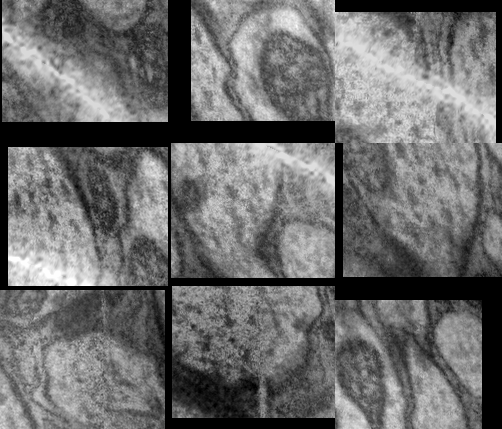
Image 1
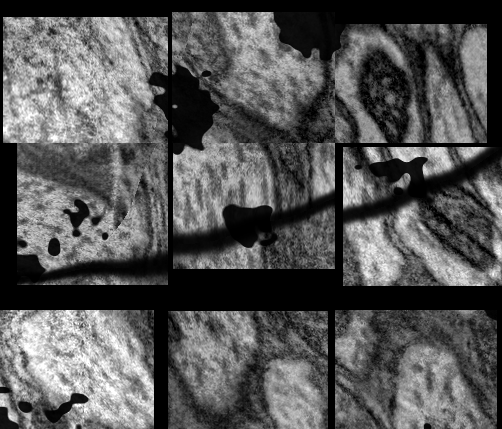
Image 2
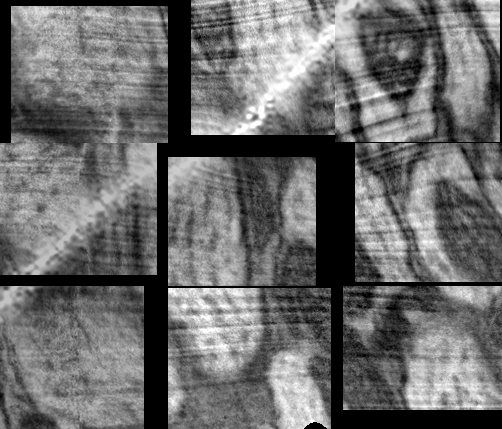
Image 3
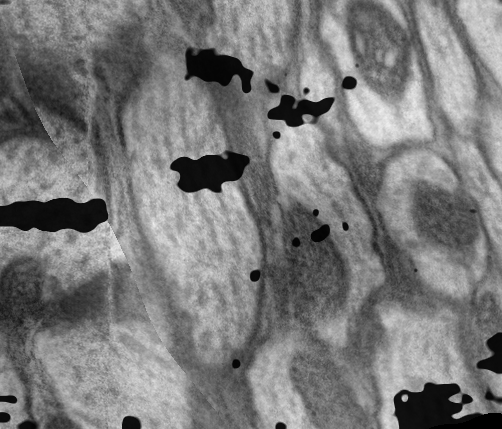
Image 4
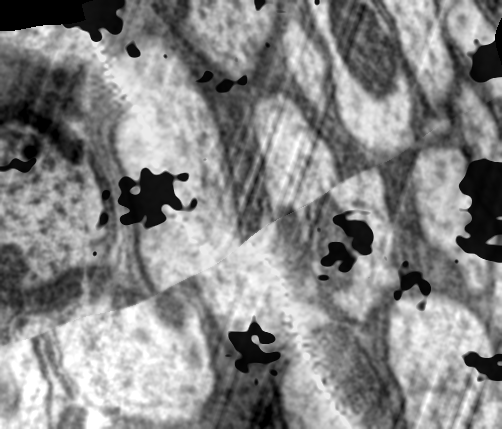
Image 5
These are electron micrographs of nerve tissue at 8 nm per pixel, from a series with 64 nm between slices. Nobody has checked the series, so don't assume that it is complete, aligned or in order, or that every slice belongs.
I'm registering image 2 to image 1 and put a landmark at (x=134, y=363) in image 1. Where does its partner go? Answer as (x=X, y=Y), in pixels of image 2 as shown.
(x=114, y=342)

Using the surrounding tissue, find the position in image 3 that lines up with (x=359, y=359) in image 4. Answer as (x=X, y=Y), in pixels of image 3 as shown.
(x=386, y=343)

